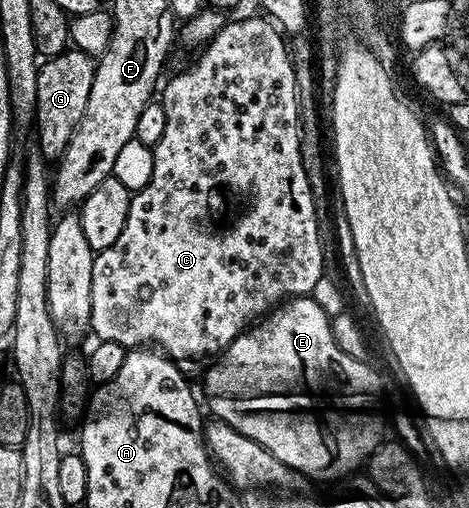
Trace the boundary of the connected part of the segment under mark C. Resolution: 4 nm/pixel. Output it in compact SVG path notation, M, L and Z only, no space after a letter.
M262 18L227 21L226 26L205 45L206 51L199 56L194 67L176 75L166 87L161 87L160 101L166 113L166 123L164 136L160 136L160 140L152 147L154 167L150 179L131 197L128 220L124 224L124 232L120 232L120 240L97 251L92 264L89 329L92 334L94 330L93 337L127 348L153 344L187 376L193 376L197 370L205 371L211 359L221 354L228 344L232 344L232 340L236 340L236 336L247 329L248 324L265 315L269 306L277 307L287 296L313 295L316 282L324 275L324 251L322 236L318 233L318 217L314 211L314 193L310 191L308 176L300 160L300 119L292 54L279 27L273 21Z

